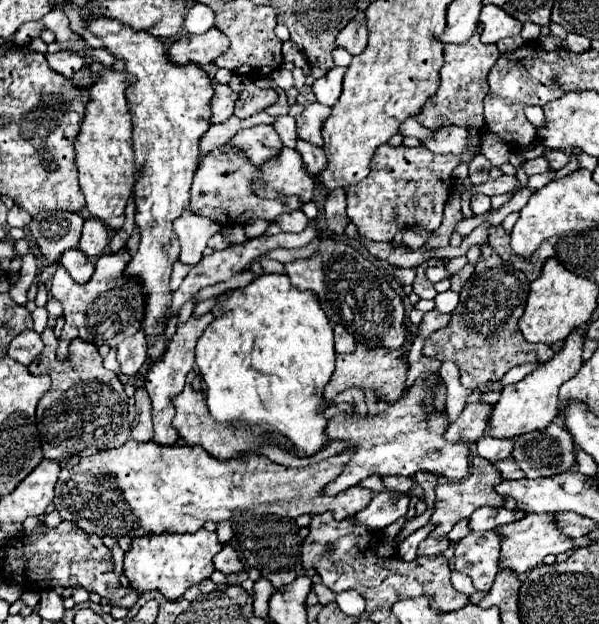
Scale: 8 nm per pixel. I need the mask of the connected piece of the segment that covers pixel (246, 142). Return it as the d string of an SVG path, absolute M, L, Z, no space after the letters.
M254 125L250 129L240 129L230 141L230 147L238 149L248 157L248 161L260 167L268 157L276 155L282 147L282 141L274 129L274 125Z

